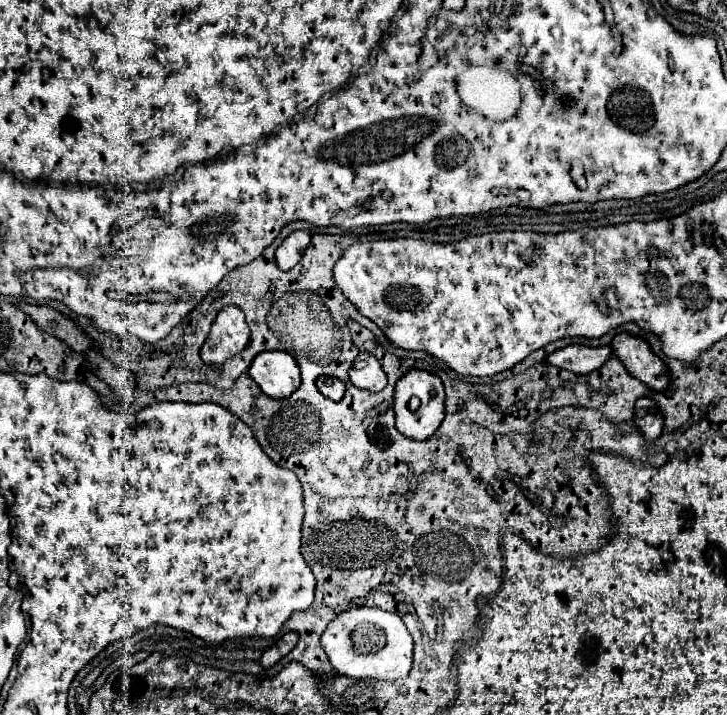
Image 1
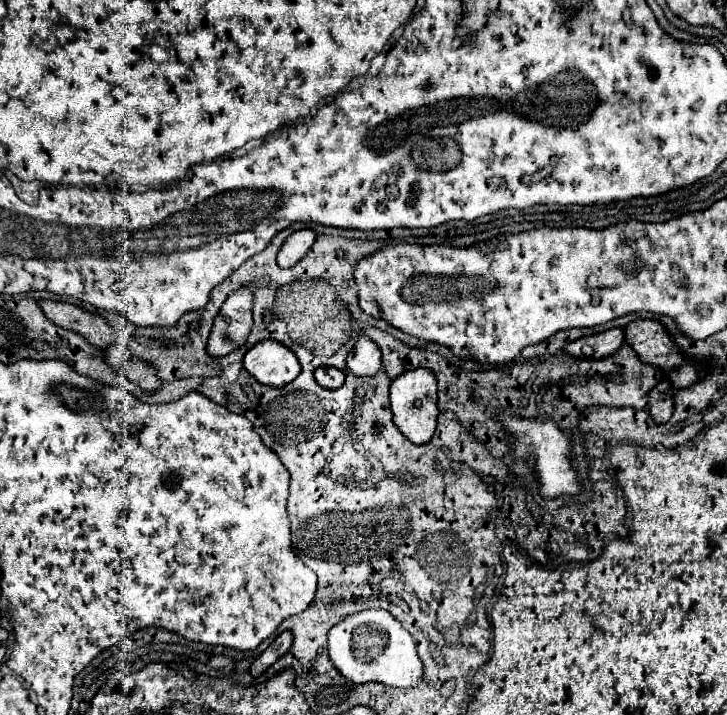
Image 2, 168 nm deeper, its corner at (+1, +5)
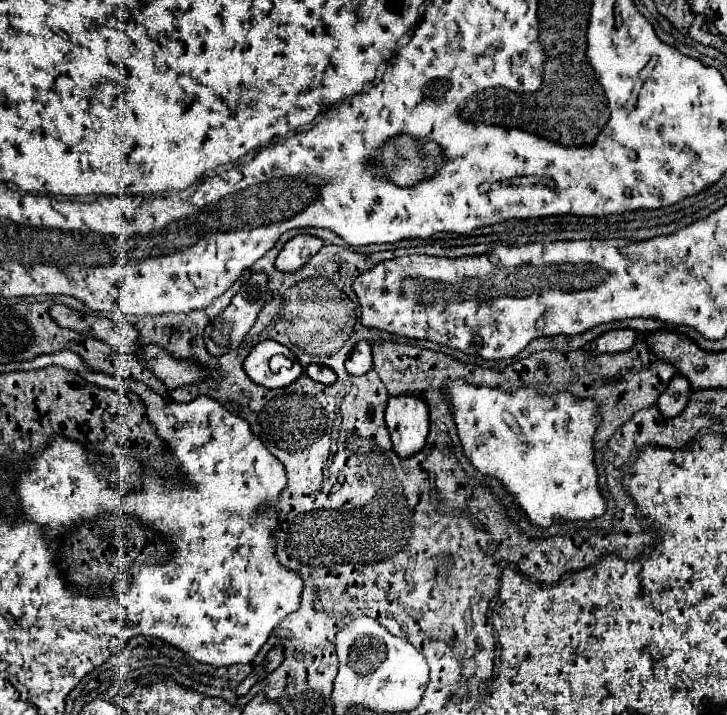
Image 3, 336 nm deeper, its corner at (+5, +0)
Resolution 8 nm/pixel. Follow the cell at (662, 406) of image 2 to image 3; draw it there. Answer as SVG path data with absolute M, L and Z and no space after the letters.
M676 374L668 382L666 390L660 394L660 398L656 402L656 408L660 410L660 414L664 418L678 416L684 410L684 406L688 402L688 396L690 396L690 384L688 384L688 380L684 376Z

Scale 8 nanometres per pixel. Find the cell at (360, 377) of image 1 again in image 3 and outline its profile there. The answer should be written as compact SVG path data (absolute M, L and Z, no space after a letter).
M360 340L346 360L346 370L352 376L362 376L372 368L372 352L366 340Z

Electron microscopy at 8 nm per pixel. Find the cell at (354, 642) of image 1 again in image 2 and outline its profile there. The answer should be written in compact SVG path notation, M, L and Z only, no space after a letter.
M364 609L360 613L346 617L338 625L334 625L328 633L328 651L330 651L330 659L332 659L334 667L340 671L340 675L344 675L346 679L350 679L356 685L358 683L382 683L386 687L412 689L424 677L424 665L416 653L412 635L408 631L404 631L404 627L384 609Z

